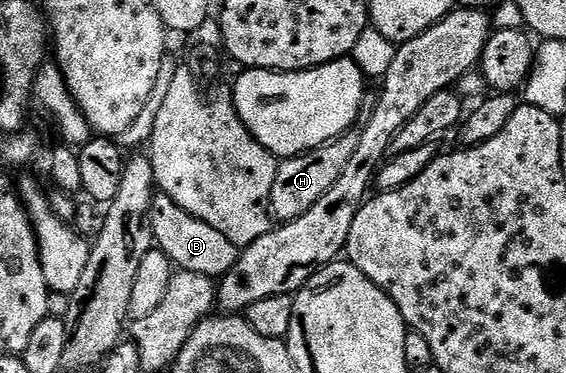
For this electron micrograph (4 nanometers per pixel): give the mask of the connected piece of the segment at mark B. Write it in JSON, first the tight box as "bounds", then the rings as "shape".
{"bounds":[151,191,239,279],"shape":[[[160,191],[154,192],[151,203],[151,231],[156,248],[159,248],[170,258],[172,264],[180,271],[195,271],[195,275],[207,275],[220,279],[235,267],[239,256],[239,247],[227,239],[215,227],[203,223],[203,219],[195,219],[179,203],[175,203],[169,196]]]}

